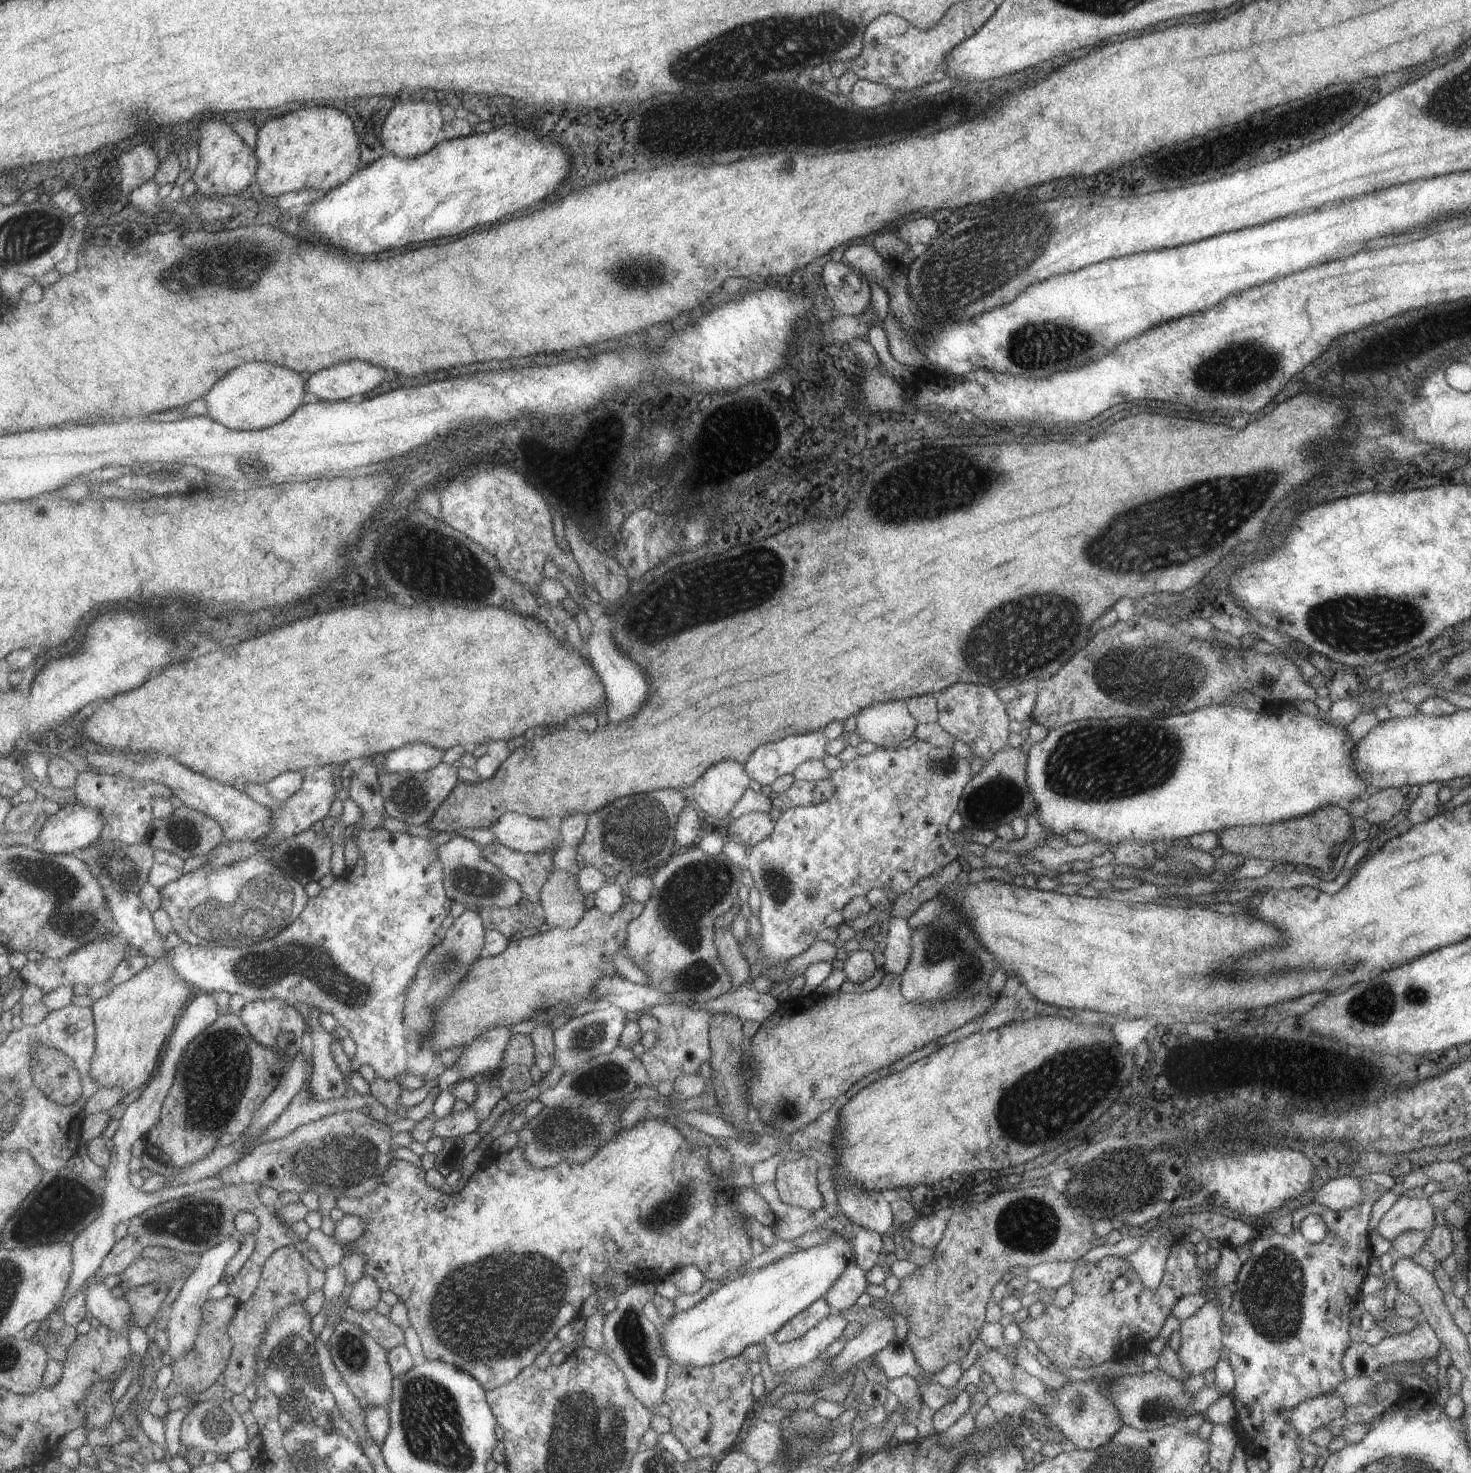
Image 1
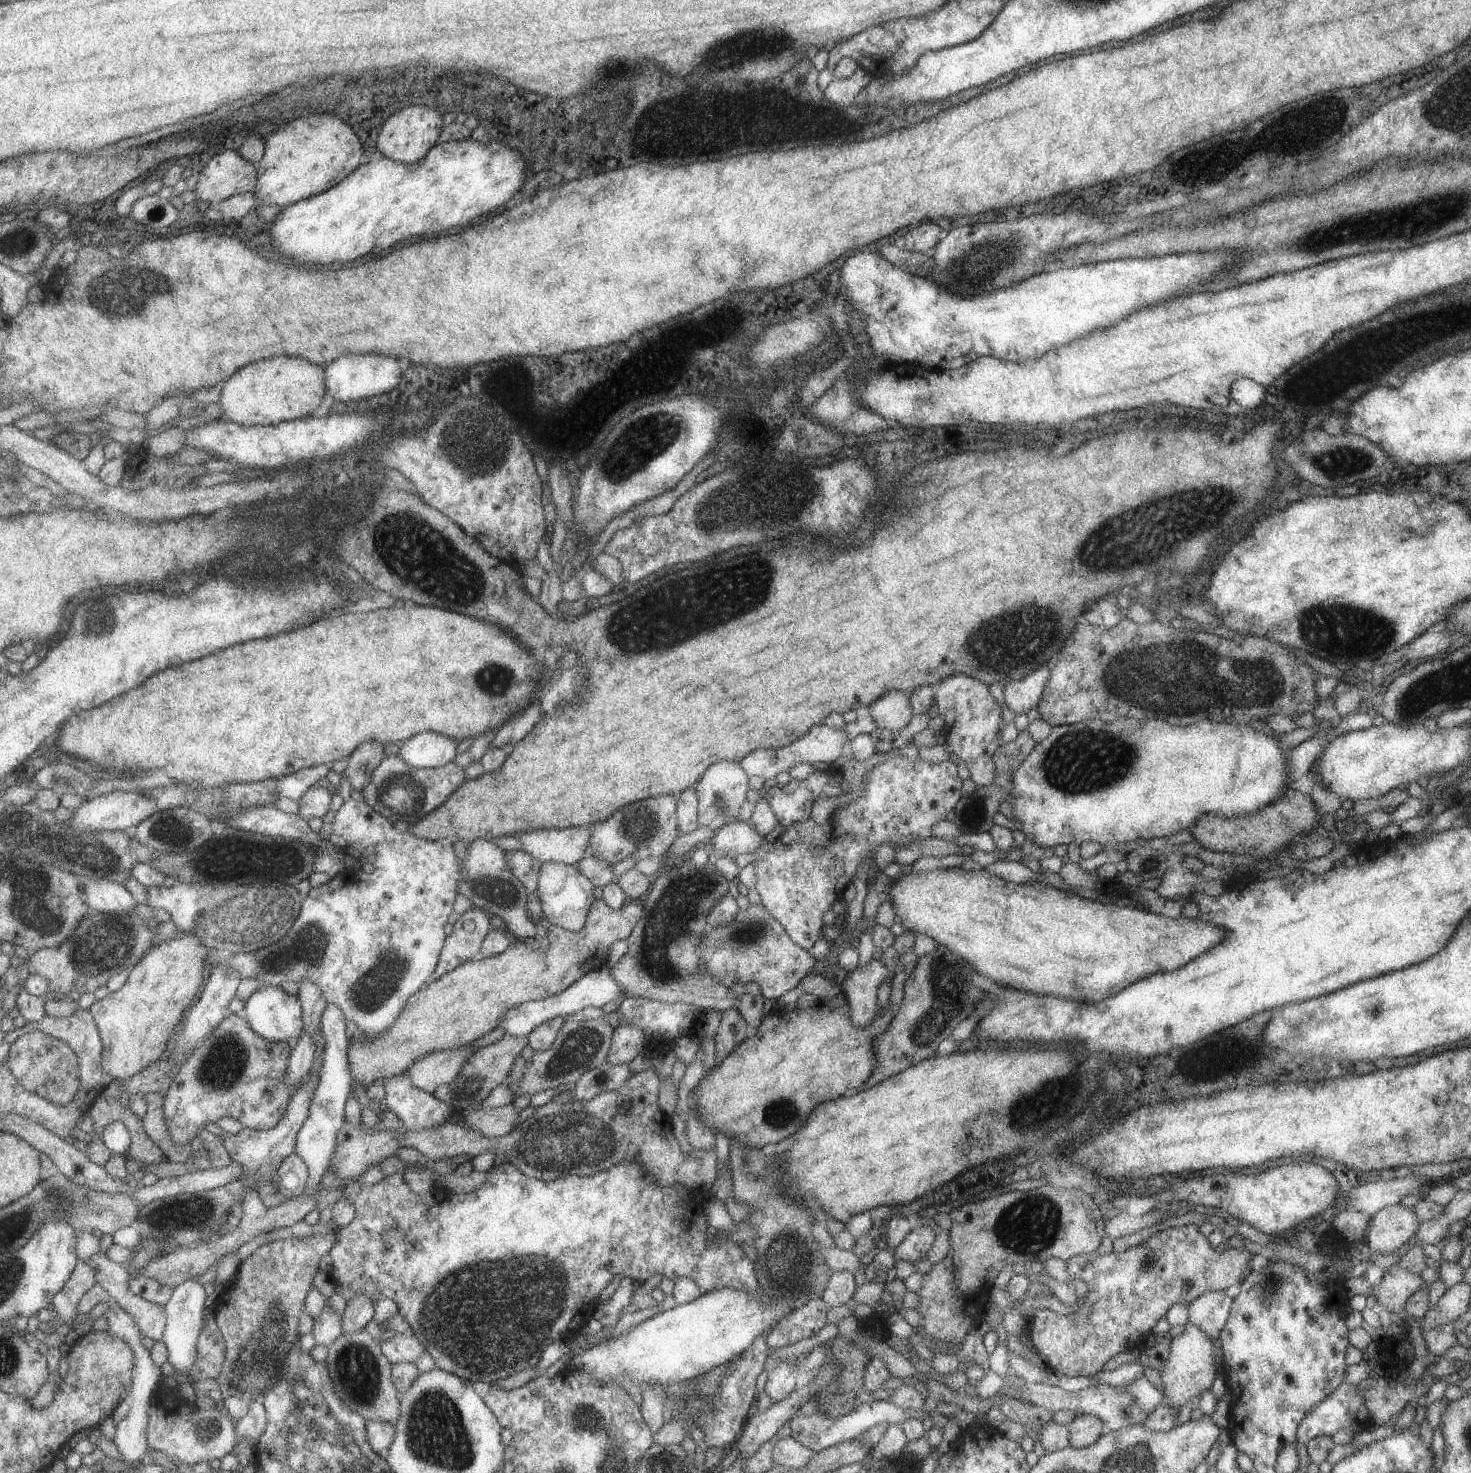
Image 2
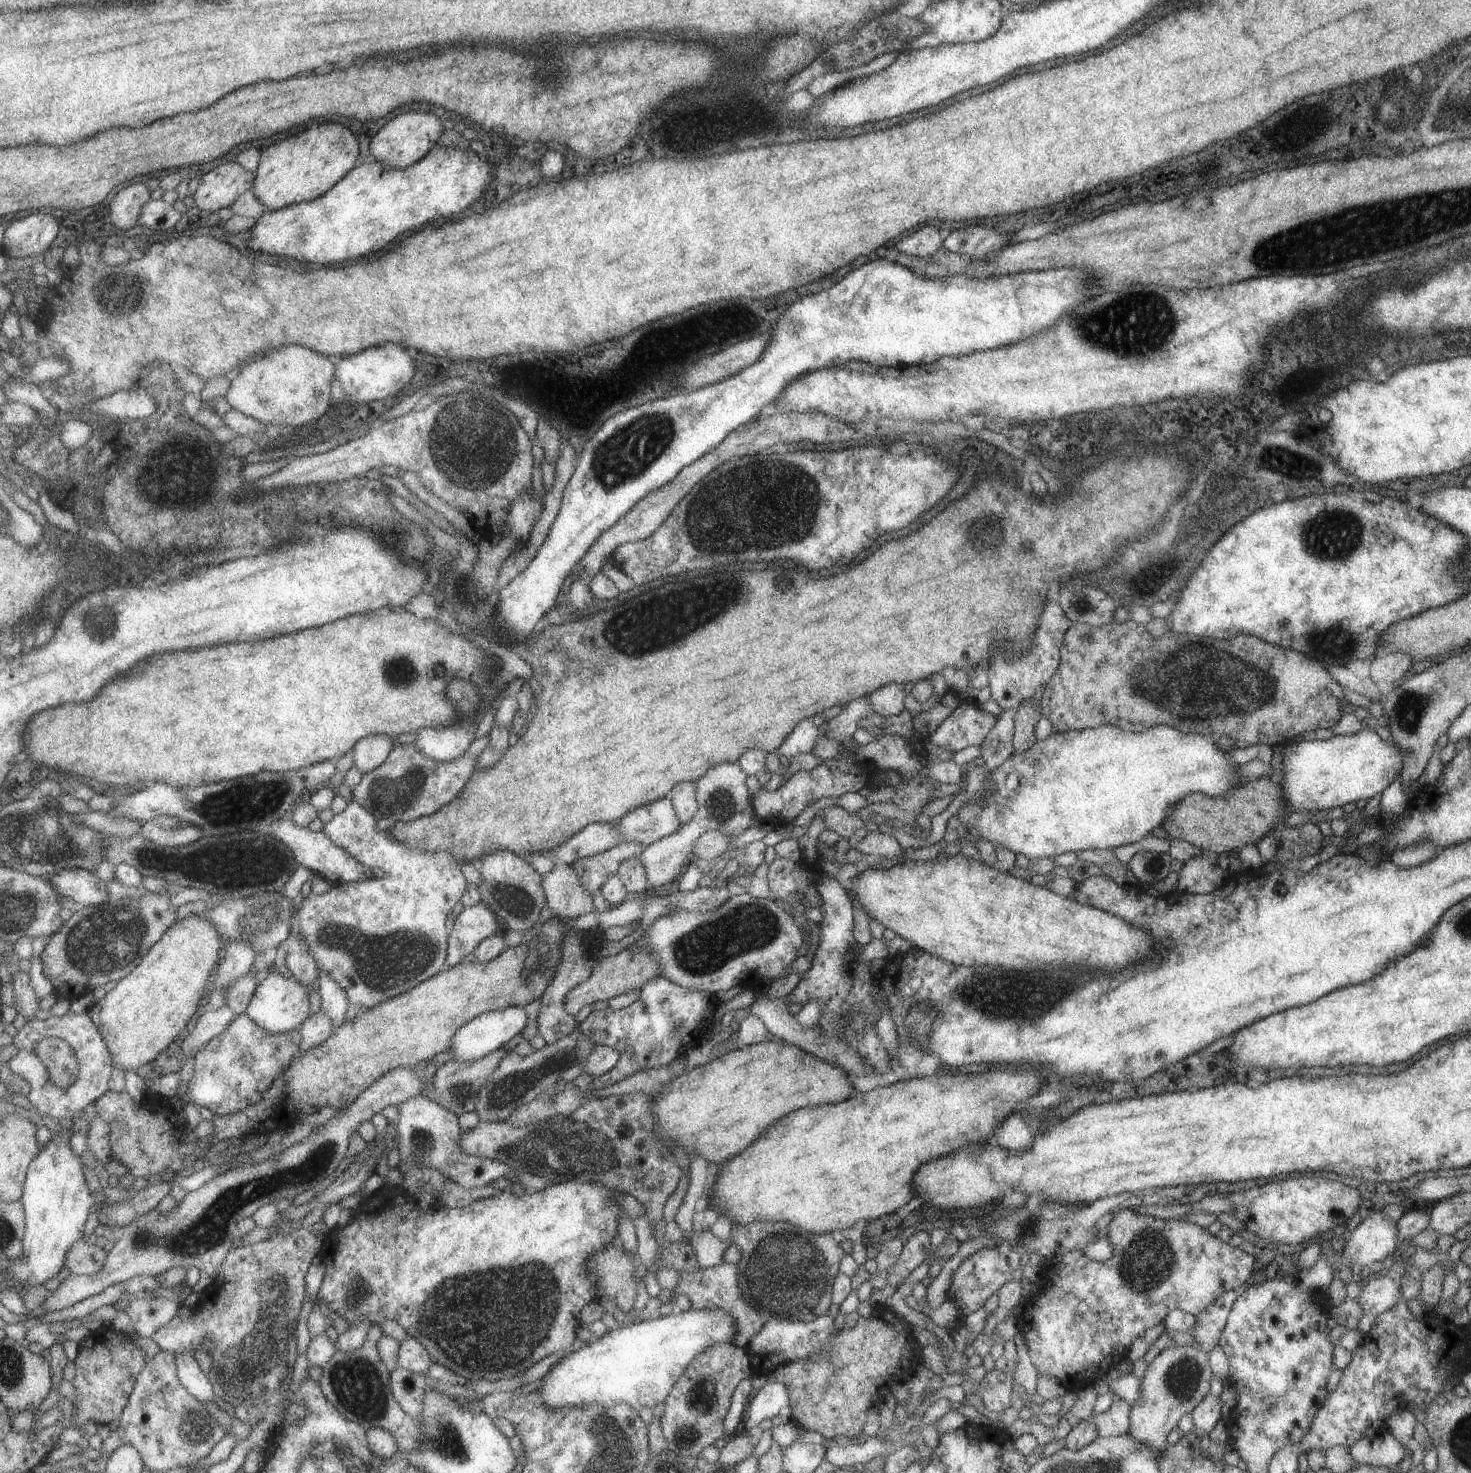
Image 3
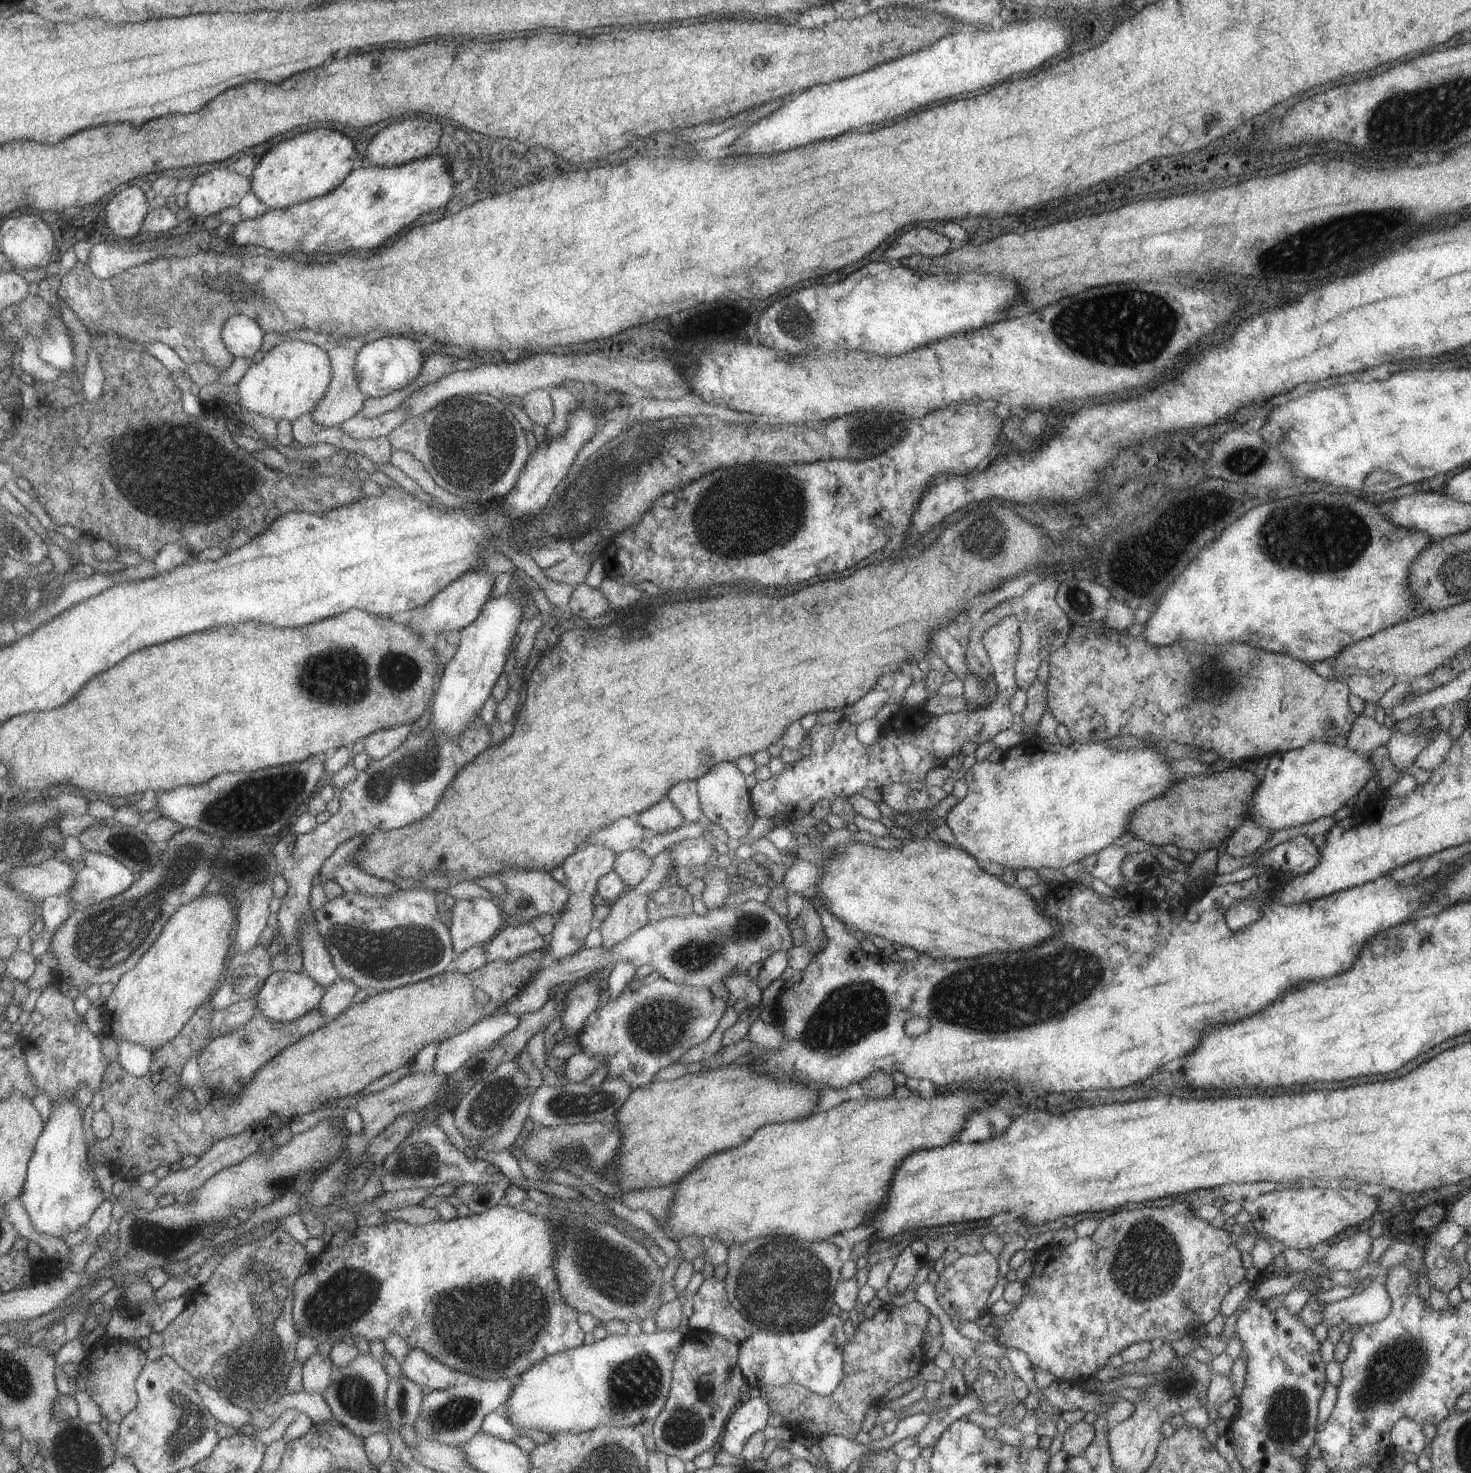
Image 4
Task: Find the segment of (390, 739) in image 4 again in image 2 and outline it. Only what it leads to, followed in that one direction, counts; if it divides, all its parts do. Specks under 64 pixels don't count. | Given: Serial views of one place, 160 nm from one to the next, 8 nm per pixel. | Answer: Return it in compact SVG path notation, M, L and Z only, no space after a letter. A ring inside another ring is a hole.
M360 742L347 757L346 767L341 774L349 779L351 788L360 792L384 756L380 742Z

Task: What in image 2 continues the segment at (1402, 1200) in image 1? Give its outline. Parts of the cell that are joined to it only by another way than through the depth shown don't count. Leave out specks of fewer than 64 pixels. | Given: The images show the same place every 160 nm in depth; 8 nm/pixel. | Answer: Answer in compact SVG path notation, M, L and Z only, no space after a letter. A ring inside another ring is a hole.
M1399 1203L1386 1206L1367 1216L1367 1224L1369 1232L1363 1242L1374 1256L1402 1250L1407 1239L1415 1236L1418 1227L1412 1209Z

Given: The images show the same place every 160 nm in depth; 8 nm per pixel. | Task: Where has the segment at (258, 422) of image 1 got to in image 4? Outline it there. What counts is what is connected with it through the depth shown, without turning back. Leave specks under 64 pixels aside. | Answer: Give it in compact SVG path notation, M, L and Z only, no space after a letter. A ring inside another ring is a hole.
M299 339L283 341L259 355L240 378L236 384L239 406L275 422L283 418L291 422L302 414L310 414L323 393L327 393L330 376L330 362L324 350Z

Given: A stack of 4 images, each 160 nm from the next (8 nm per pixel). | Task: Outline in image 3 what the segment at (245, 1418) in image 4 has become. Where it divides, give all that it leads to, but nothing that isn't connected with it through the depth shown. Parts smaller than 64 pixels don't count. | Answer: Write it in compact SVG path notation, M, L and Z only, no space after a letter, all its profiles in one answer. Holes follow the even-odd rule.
M191 1353L175 1355L178 1360L178 1375L185 1388L203 1402L215 1402L215 1390L207 1378L206 1364L195 1360Z

